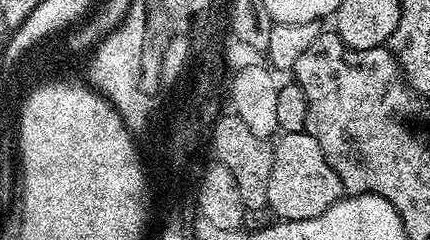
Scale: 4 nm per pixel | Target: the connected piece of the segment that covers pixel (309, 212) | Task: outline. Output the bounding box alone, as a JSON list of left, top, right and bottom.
[268,132,344,220]

